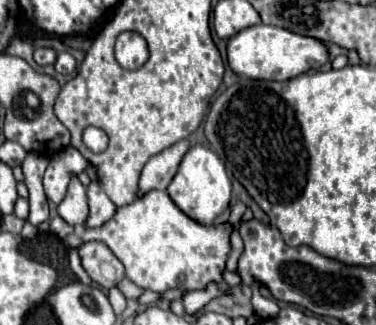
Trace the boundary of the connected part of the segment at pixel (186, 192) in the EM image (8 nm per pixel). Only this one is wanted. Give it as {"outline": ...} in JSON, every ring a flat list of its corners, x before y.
{"outline":[[194,144,184,154,180,168,174,176,174,180,168,186,168,194,174,200,174,204,188,214,190,218,198,220,200,224,212,224,218,214,222,214,230,204,232,194,232,182,226,174,224,162,204,144]]}

